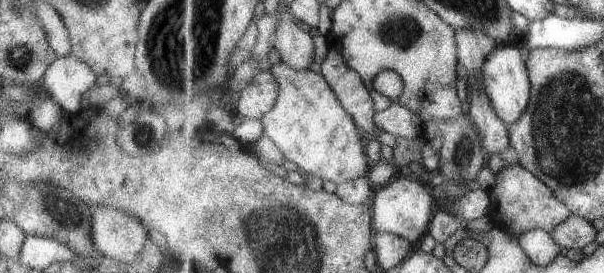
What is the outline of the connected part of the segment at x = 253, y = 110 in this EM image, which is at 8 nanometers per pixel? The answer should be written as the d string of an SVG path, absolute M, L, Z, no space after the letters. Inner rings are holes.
M270 70L258 72L254 79L240 91L240 95L239 100L232 109L241 113L244 119L261 120L275 106L279 98L279 85L275 75Z

